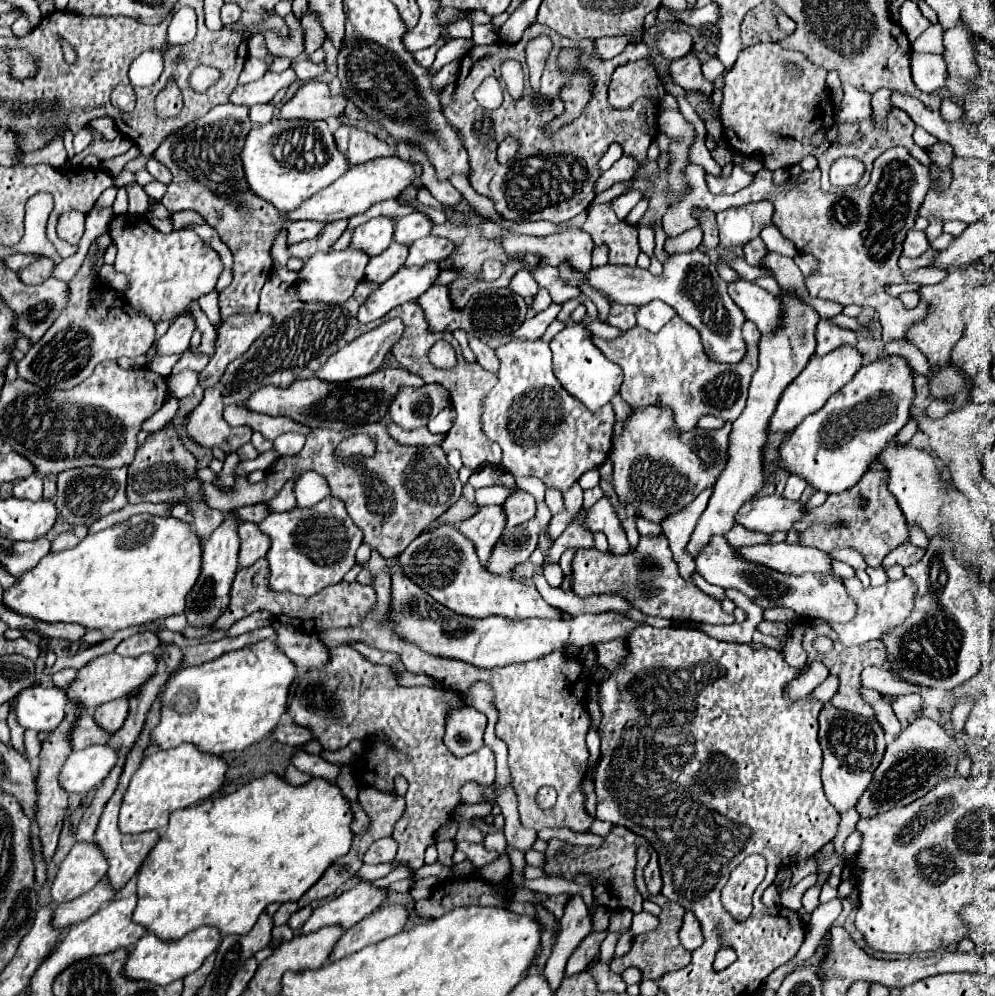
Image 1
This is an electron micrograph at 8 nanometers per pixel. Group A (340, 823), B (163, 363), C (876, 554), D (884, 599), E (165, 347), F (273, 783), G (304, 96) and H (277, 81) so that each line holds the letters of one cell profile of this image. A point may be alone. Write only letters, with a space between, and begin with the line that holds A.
A F
B
C
D
E
G
H

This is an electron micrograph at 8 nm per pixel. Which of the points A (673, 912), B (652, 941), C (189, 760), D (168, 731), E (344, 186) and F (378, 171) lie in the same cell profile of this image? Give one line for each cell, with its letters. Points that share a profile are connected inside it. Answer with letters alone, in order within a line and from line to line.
A B
C
D
E F

